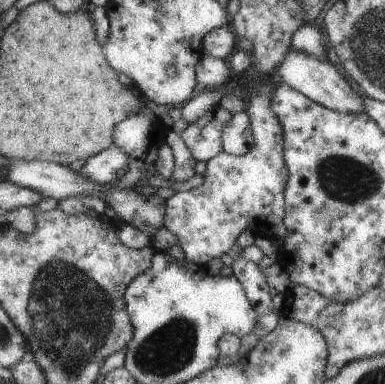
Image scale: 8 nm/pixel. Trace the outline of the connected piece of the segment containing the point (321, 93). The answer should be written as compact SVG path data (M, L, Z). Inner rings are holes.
M289 47L285 56L283 56L283 60L273 72L277 72L277 76L283 84L287 84L289 88L293 88L293 90L300 92L303 96L329 110L349 112L349 114L365 113L363 106L361 106L361 94L351 90L345 78L327 60L317 60L313 56L307 56L305 52L299 52L299 50L293 50Z

